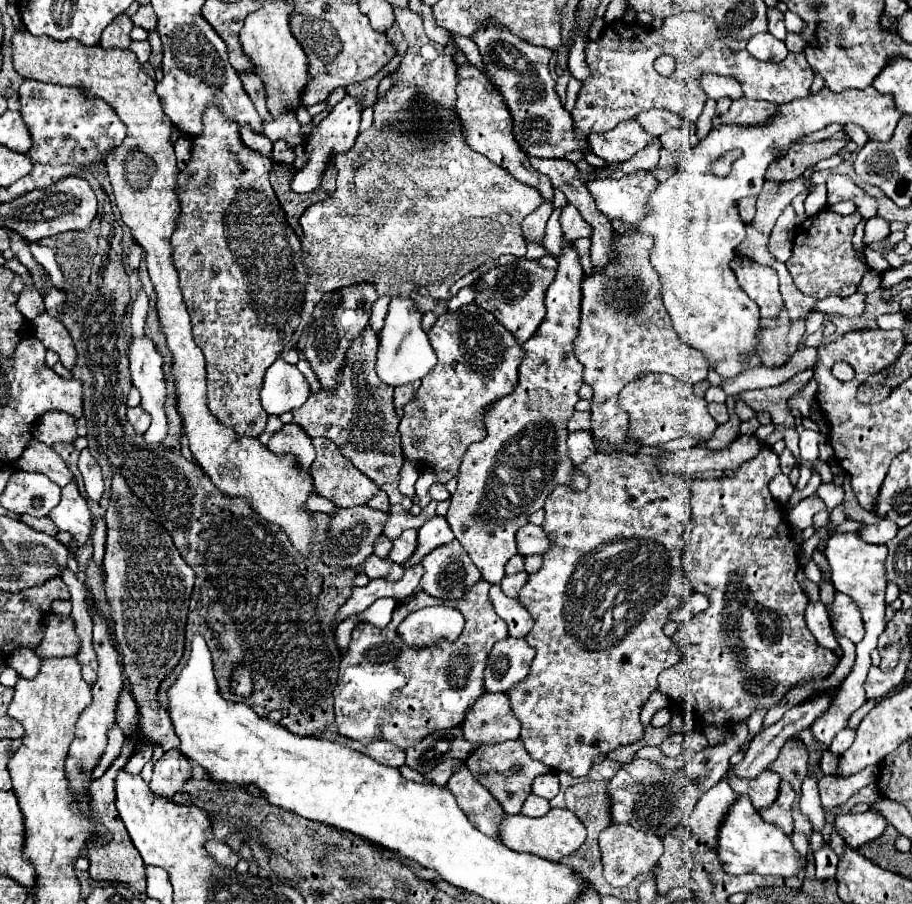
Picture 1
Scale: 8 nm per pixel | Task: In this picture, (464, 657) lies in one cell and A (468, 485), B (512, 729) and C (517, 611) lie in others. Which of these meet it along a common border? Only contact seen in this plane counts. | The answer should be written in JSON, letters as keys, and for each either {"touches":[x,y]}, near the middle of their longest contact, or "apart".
{"A":{"touches":[487,581]},"B":{"touches":[471,708]},"C":{"touches":[496,613]}}

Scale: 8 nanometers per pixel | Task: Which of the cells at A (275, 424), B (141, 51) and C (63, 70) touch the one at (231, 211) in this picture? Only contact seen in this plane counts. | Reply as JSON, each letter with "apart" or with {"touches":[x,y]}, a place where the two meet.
{"A":{"touches":[265,425]},"B":"apart","C":{"touches":[191,322]}}

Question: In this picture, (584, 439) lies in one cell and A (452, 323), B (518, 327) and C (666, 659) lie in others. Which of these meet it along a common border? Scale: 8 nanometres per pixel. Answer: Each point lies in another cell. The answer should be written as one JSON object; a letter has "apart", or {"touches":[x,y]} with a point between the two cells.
{"A":"apart","B":"apart","C":{"touches":[587,458]}}

